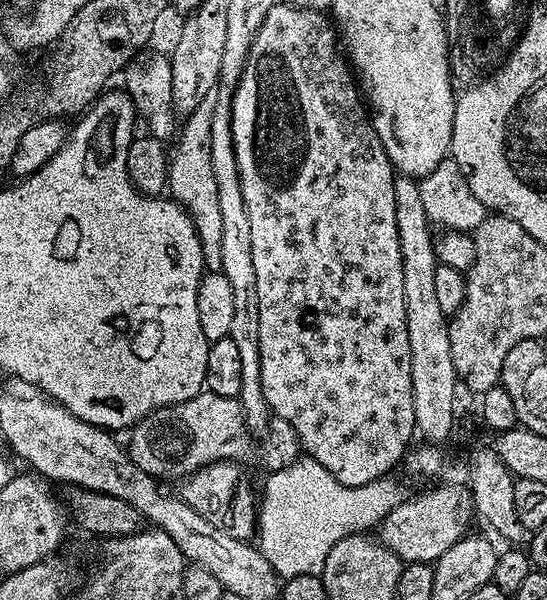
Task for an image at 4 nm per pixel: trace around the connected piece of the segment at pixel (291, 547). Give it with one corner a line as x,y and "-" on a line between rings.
306,456
268,475
257,514
257,547
283,580
302,574
322,575
325,556
337,540
378,527
379,521
405,497
405,491
392,480
364,486
341,484
317,460

